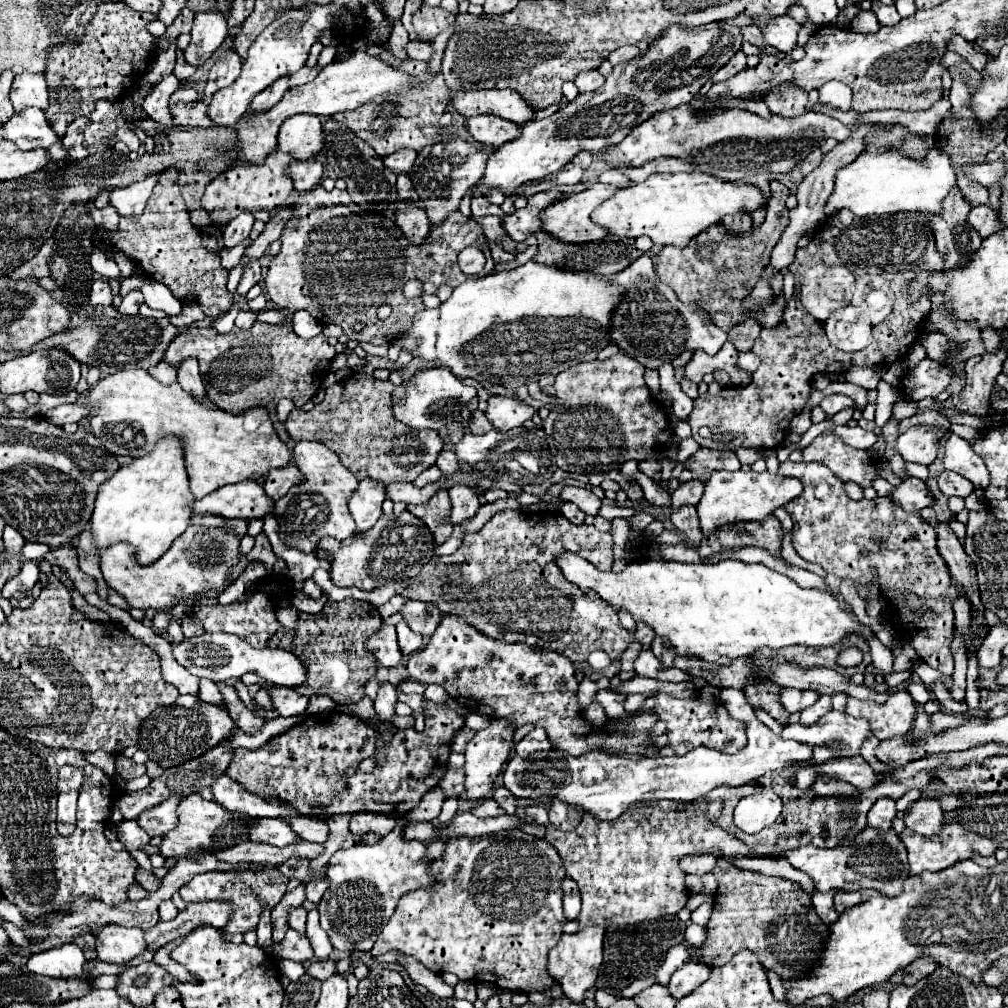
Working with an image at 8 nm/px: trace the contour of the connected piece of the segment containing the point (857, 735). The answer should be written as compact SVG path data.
M830 710L828 714L824 714L816 724L812 726L802 726L802 724L788 724L784 726L782 730L782 738L790 738L790 740L796 740L796 742L810 742L812 746L836 746L838 750L840 748L840 740L842 740L842 746L846 746L846 752L848 756L854 756L860 752L860 746L864 744L864 740L872 734L870 730L870 722L866 718L850 718L850 714L846 712L836 712L836 710Z

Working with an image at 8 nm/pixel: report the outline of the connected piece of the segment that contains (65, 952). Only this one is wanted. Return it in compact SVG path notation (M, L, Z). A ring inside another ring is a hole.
M76 942L50 948L46 952L32 954L28 960L30 972L42 974L42 976L52 976L52 978L82 976L84 966L86 966L84 950Z

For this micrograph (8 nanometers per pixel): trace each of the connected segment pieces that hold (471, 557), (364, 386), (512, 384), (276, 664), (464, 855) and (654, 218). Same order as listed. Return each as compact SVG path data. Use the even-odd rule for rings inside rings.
M504 510L496 512L480 532L464 536L462 546L452 556L432 558L418 578L406 580L410 586L404 592L410 600L434 602L440 614L466 614L478 630L486 636L500 638L504 642L522 642L534 648L554 650L572 662L582 664L584 674L590 680L600 676L612 678L620 672L616 660L628 648L630 642L650 644L656 636L648 624L638 622L636 632L628 632L620 626L614 608L596 594L578 590L568 582L562 572L556 572L556 558L562 552L574 552L590 560L596 568L612 570L614 564L614 540L610 532L600 532L596 526L572 524L560 512L528 512L528 510ZM460 562L462 578L466 578L466 590L458 598L442 598L442 582L446 582L446 564ZM602 650L610 656L612 666L602 672L588 668L586 658L590 652Z
M352 376L350 380L344 382L334 382L326 390L324 402L314 406L310 412L302 408L294 408L284 422L290 438L294 442L300 440L318 440L326 444L332 452L338 454L340 462L358 478L372 478L380 480L384 484L388 482L412 482L422 470L434 466L438 452L442 450L442 438L438 436L436 430L410 430L410 426L402 424L400 420L394 420L392 416L392 400L390 394L396 386L386 380L376 380L376 378L366 378L366 376Z
M530 260L510 272L488 274L478 280L462 282L438 308L418 312L412 326L398 334L396 342L404 352L422 362L440 362L458 378L472 378L476 382L490 382L508 390L518 390L522 384L528 386L530 382L538 382L544 374L556 376L562 372L562 366L594 360L598 350L610 344L610 314L622 294L624 290L610 284L608 278L558 270L554 266L542 266Z
M204 634L204 636L194 636L194 638L184 638L180 644L172 644L172 654L174 660L184 666L190 674L198 678L210 678L214 682L226 680L226 678L240 678L246 672L258 674L262 680L268 680L270 684L276 686L298 686L306 680L304 666L302 662L286 650L272 650L272 648L252 648L246 640L234 636L234 634Z
M502 830L498 834L488 834L482 838L454 838L454 842L446 842L446 852L440 860L434 860L434 876L438 878L438 886L430 886L430 890L414 890L408 892L400 898L392 918L388 920L388 924L382 928L382 932L378 934L378 940L374 942L370 954L372 956L380 956L386 954L390 950L400 950L412 958L416 958L420 964L424 964L428 970L442 974L442 972L452 972L456 974L460 980L468 980L468 982L488 982L494 984L496 988L502 990L512 990L512 992L544 992L550 990L556 980L548 974L546 966L548 966L548 950L554 948L554 944L558 944L560 936L562 936L562 928L568 922L562 910L562 878L564 874L564 866L560 860L560 854L554 850L554 846L550 846L546 840L530 836L522 830Z
M698 170L652 174L642 184L618 190L592 212L592 218L616 236L650 236L652 242L660 246L686 246L690 238L708 226L718 224L726 214L752 214L760 210L766 200L768 198L754 184L734 184Z

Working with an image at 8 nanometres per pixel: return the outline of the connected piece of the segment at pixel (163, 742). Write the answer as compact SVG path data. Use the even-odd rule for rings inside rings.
M180 696L174 704L158 708L142 720L138 732L138 748L144 750L148 758L162 768L170 768L204 754L206 750L210 750L210 746L216 746L222 738L226 738L226 734L230 734L234 726L234 720L224 708L202 702L194 696Z

